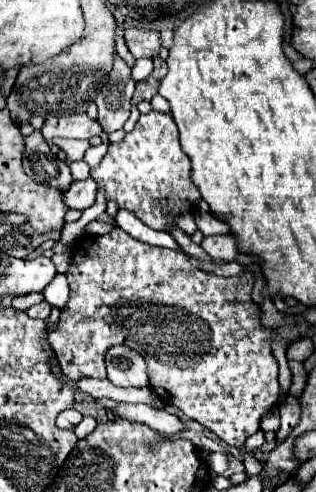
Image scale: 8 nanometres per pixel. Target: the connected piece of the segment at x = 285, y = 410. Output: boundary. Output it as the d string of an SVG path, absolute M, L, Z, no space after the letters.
M286 397L284 403L280 405L280 417L282 417L282 425L276 433L276 441L282 441L294 427L296 423L300 421L300 403L296 397Z

